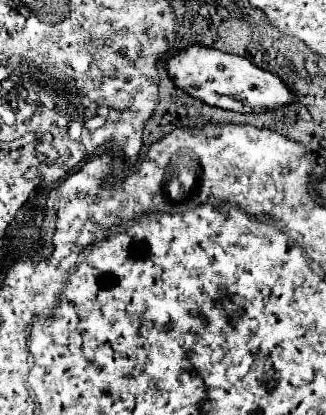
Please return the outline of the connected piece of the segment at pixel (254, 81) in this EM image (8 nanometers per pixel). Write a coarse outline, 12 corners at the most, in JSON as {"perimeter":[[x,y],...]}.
{"perimeter":[[174,53],[176,87],[206,105],[262,113],[296,101],[246,57]]}

